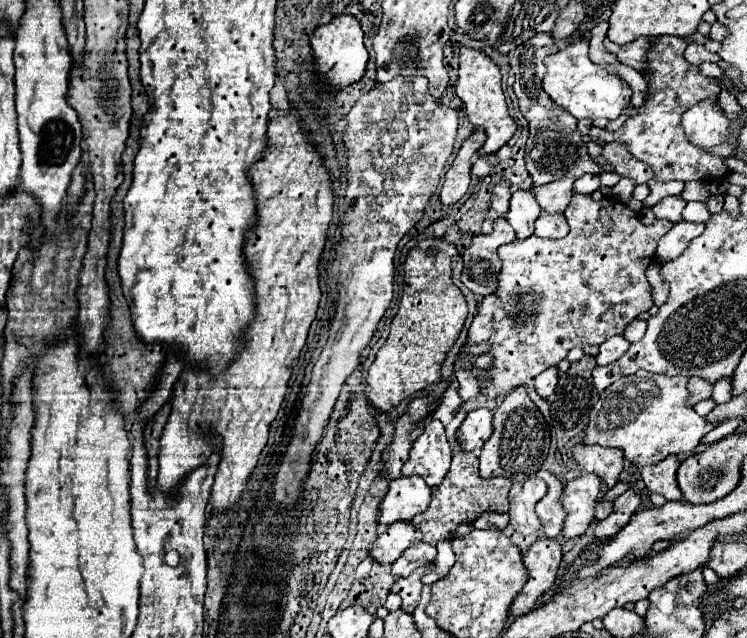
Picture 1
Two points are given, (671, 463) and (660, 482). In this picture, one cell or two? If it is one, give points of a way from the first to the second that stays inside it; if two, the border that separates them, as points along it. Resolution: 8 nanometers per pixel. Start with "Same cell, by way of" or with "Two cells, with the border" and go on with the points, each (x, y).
Same cell, by way of (667, 474)

